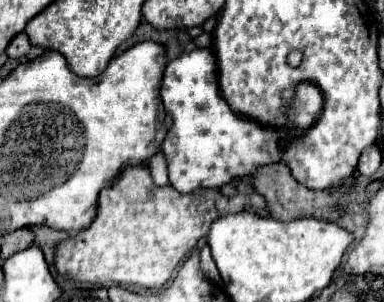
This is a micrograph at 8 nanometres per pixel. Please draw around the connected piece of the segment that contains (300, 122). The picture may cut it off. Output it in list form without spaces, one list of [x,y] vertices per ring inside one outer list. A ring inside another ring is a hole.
[[[211,47],[195,49],[169,61],[161,83],[161,99],[165,109],[173,115],[173,127],[161,149],[169,163],[169,183],[179,193],[191,193],[201,187],[215,189],[231,183],[235,177],[253,177],[259,167],[277,163],[281,159],[283,141],[303,135],[323,109],[319,87],[313,83],[299,83],[289,103],[289,121],[285,127],[275,129],[253,119],[241,119],[221,97],[217,61]]]

